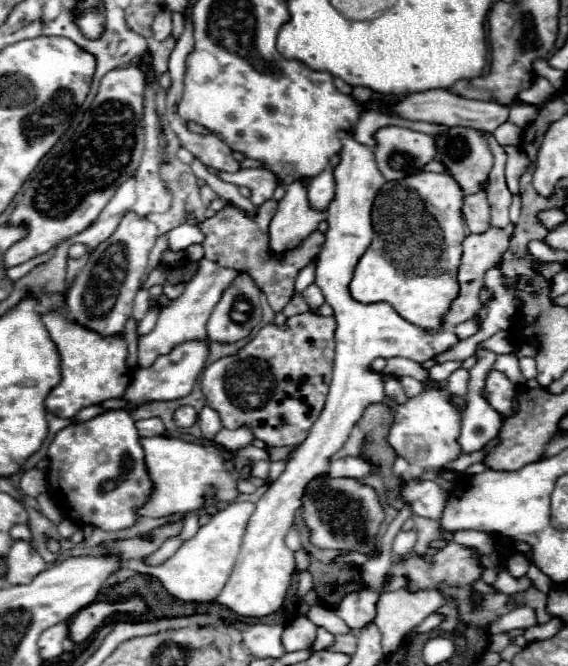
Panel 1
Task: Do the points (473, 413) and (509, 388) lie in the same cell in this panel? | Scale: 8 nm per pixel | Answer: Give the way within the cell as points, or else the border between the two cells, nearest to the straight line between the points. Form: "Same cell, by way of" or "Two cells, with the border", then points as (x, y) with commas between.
Two cells, with the border (494, 368), (487, 379), (485, 395), (488, 396), (493, 407), (504, 416)

